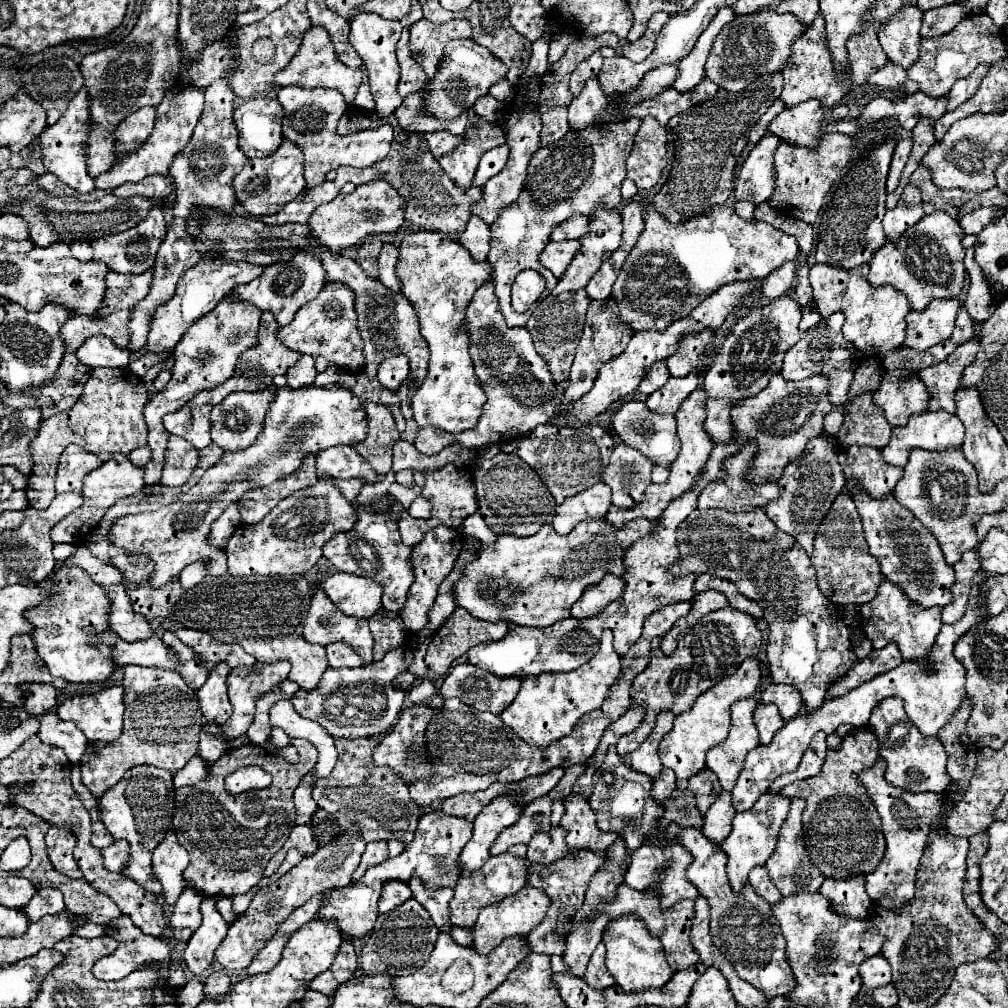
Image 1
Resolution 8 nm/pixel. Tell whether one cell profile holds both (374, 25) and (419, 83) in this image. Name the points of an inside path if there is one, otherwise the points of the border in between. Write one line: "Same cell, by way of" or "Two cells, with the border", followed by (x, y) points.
Two cells, with the border (402, 28), (402, 33), (399, 42), (396, 46), (396, 58), (400, 65), (400, 79), (398, 84), (398, 92), (399, 95), (402, 98), (404, 98)

